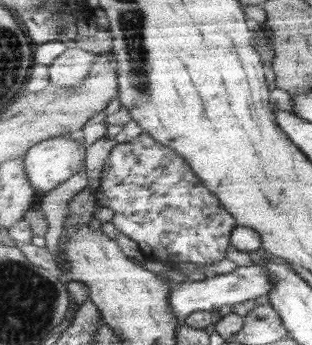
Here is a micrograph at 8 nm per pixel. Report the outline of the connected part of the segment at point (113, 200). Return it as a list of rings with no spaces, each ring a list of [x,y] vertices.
[[[142,132],[126,143],[117,143],[112,148],[102,169],[96,201],[115,212],[112,224],[125,236],[134,239],[144,256],[165,261],[170,268],[176,268],[177,262],[206,265],[223,260],[232,245],[233,229],[237,227],[236,218],[203,184],[191,165],[172,148],[157,142],[148,132]]]

